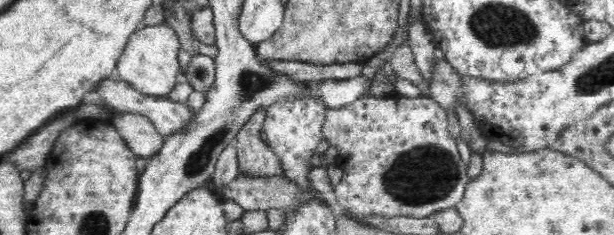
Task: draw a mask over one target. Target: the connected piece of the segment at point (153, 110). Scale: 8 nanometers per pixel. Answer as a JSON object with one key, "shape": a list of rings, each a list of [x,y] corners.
{"shape":[[[108,78],[99,84],[96,91],[104,98],[104,101],[106,101],[105,105],[109,110],[112,109],[112,111],[118,111],[118,113],[123,114],[142,115],[143,118],[148,118],[154,124],[158,133],[164,138],[177,133],[184,133],[192,125],[193,119],[197,117],[197,113],[189,107],[188,103],[171,101],[168,97],[155,98],[154,96],[136,92],[134,88],[122,82],[122,80],[114,81]]]}

